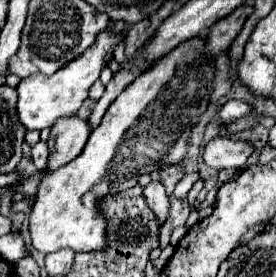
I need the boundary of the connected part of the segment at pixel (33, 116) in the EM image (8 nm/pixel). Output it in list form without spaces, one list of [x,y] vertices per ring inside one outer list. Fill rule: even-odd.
[[[106,28],[96,38],[96,44],[92,48],[88,48],[88,52],[84,52],[84,56],[72,60],[72,64],[66,64],[52,76],[24,78],[16,88],[18,90],[18,118],[24,124],[24,128],[26,130],[44,130],[44,128],[52,128],[52,124],[56,124],[56,120],[60,120],[60,118],[76,116],[82,102],[88,98],[90,86],[98,80],[100,70],[112,60],[114,46],[122,38],[124,38],[122,34],[116,36],[112,32],[112,28]]]

